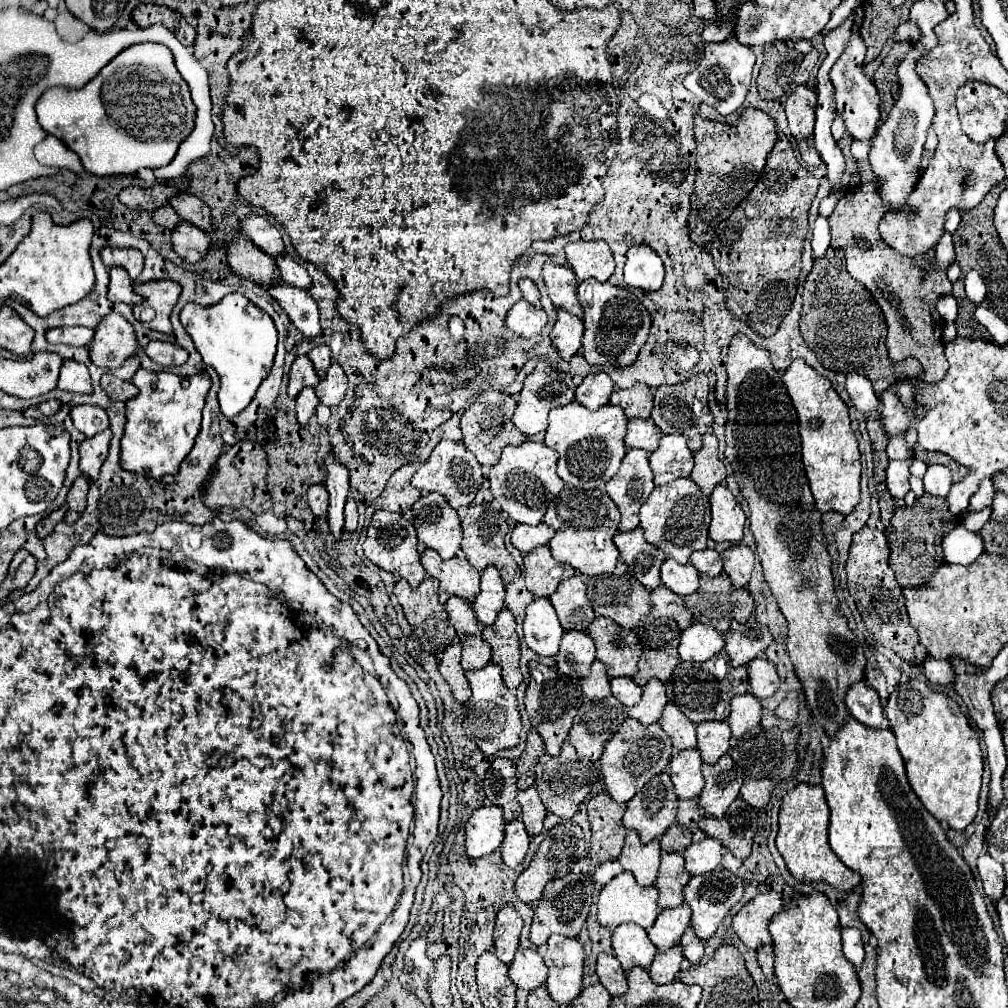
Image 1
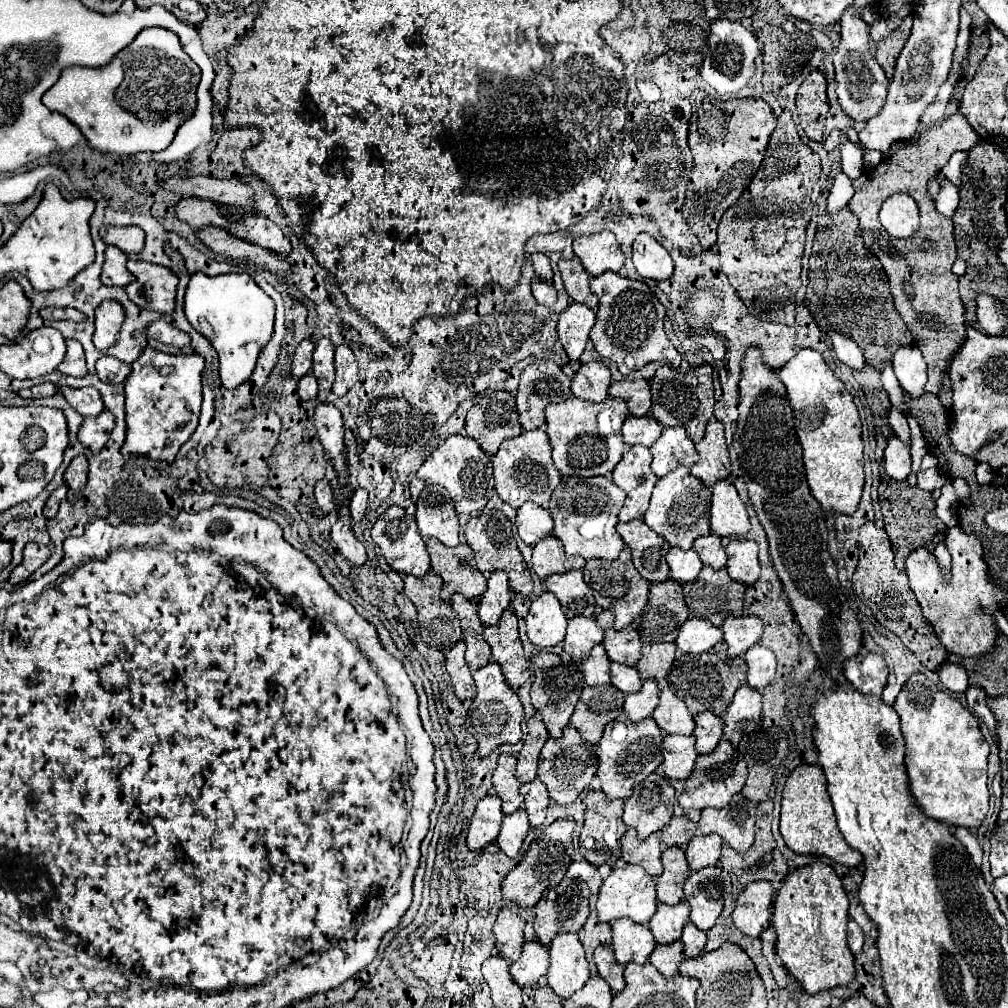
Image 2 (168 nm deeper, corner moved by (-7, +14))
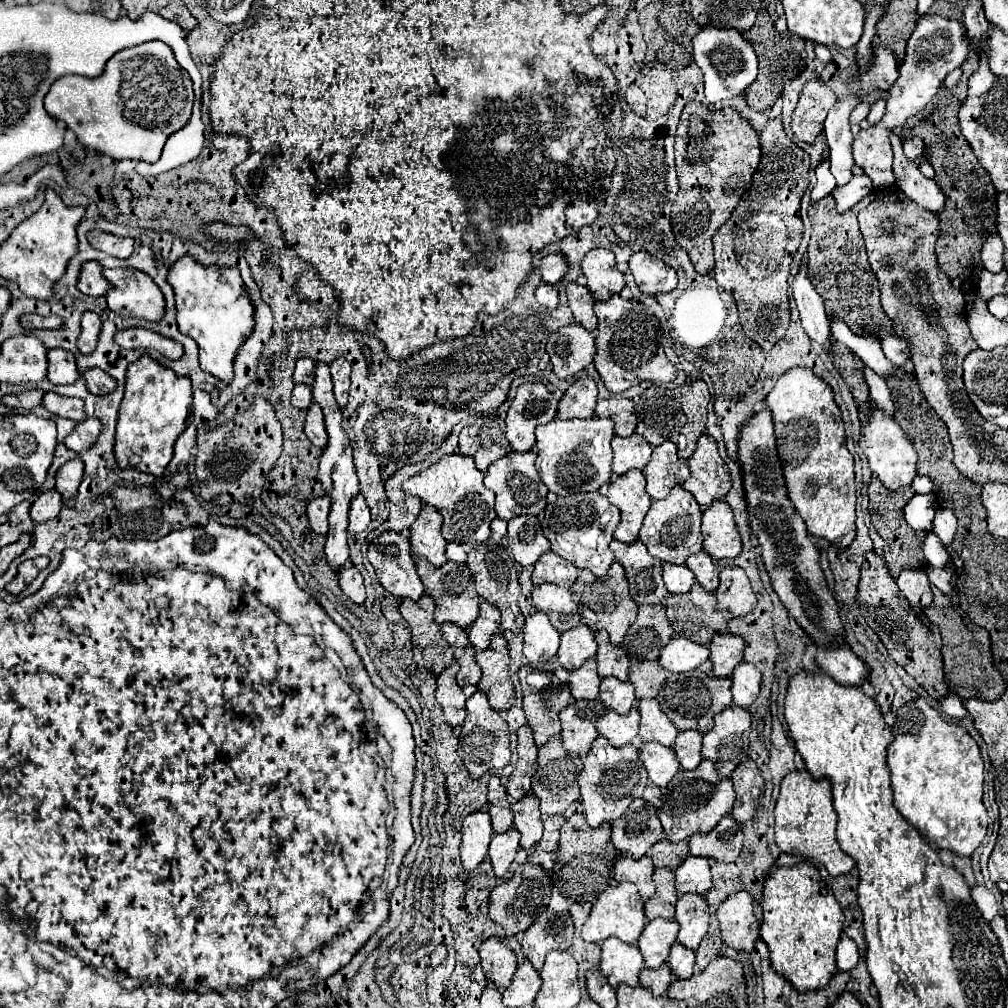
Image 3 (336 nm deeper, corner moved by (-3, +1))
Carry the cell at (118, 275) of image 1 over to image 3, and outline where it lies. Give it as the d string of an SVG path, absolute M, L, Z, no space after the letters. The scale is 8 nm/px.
M87 261L79 275L79 291L91 297L105 297L111 285L103 275L103 267L99 261Z

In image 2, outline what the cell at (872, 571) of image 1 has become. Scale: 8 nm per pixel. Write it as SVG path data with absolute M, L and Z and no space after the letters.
M867 522L859 532L859 564L851 578L855 594L871 608L881 626L891 630L901 638L901 642L921 660L929 670L939 670L939 666L947 660L949 652L943 650L939 638L935 636L935 628L923 618L919 602L909 588L909 580L905 572L899 572L893 562L891 542L883 528L877 528L873 522Z

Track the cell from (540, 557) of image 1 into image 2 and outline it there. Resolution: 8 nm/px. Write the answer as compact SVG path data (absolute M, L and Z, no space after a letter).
M547 536L533 546L533 572L545 580L551 574L563 574L569 570L581 570L585 560L581 556L567 556L563 552L563 544L555 536Z

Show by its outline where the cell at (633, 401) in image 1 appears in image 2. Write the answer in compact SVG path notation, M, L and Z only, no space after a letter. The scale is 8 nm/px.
M623 380L613 382L607 392L611 398L627 402L631 416L645 416L651 410L651 390L647 380Z

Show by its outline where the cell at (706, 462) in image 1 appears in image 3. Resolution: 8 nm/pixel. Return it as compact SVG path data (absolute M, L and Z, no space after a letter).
M699 437L693 457L687 459L687 467L691 477L683 483L683 487L693 493L701 507L709 507L715 499L725 499L727 491L731 489L731 475L713 437Z

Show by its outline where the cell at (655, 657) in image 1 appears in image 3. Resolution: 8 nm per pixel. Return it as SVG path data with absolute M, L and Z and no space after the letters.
M637 661L629 667L629 681L635 687L637 699L657 697L661 683L665 681L665 669L659 661Z

